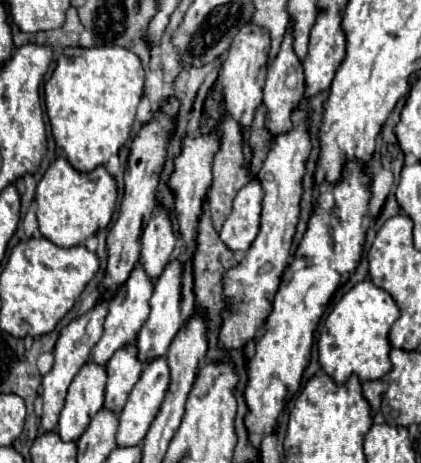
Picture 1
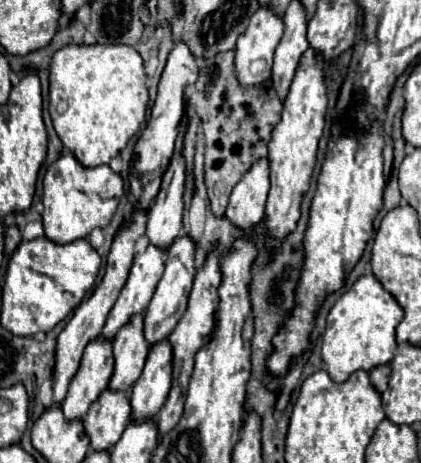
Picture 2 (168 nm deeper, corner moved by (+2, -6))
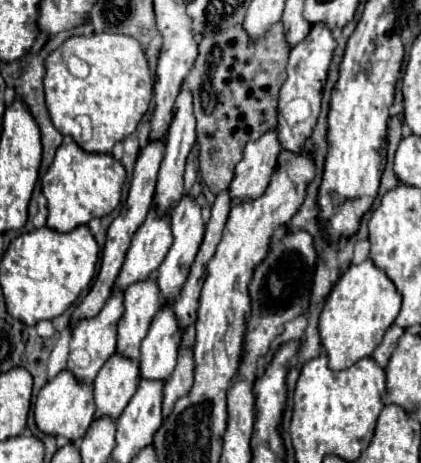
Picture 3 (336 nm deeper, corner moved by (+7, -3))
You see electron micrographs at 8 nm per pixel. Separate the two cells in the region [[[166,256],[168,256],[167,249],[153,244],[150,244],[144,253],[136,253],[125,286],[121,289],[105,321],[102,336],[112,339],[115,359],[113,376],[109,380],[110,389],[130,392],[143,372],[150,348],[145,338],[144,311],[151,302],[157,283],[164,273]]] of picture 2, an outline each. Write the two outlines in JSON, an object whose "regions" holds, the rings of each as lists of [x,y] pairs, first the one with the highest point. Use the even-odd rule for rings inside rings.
{"regions":[[[[150,244],[144,253],[136,253],[125,286],[121,289],[119,297],[117,297],[117,301],[115,301],[105,321],[102,336],[105,336],[107,339],[114,338],[119,328],[128,323],[129,319],[133,318],[133,315],[144,313],[145,308],[151,302],[157,283],[159,283],[164,273],[166,256],[168,256],[167,249],[153,244]]],[[[144,313],[133,315],[128,323],[119,328],[112,342],[115,362],[109,388],[130,392],[143,372],[149,354],[150,344],[145,338]]]]}

